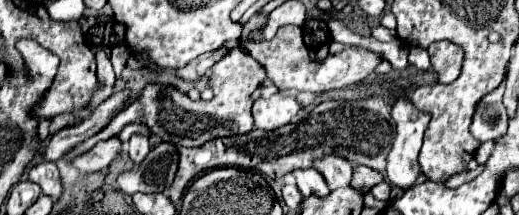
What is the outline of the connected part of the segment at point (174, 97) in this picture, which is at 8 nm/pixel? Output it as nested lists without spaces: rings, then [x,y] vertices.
[[[234,48],[230,50],[218,64],[214,64],[214,74],[210,78],[210,86],[214,88],[212,100],[190,100],[184,92],[180,92],[174,86],[160,86],[160,84],[148,84],[142,94],[130,102],[118,118],[114,118],[100,134],[92,136],[90,140],[76,146],[68,156],[76,158],[78,154],[88,152],[92,146],[96,146],[100,140],[108,140],[110,136],[118,134],[124,126],[136,122],[142,114],[144,126],[152,132],[154,140],[172,142],[176,146],[202,146],[208,140],[220,138],[220,136],[232,136],[232,134],[246,134],[252,130],[252,100],[250,94],[260,86],[264,80],[266,70],[262,70],[262,64],[258,64],[248,52]]]

